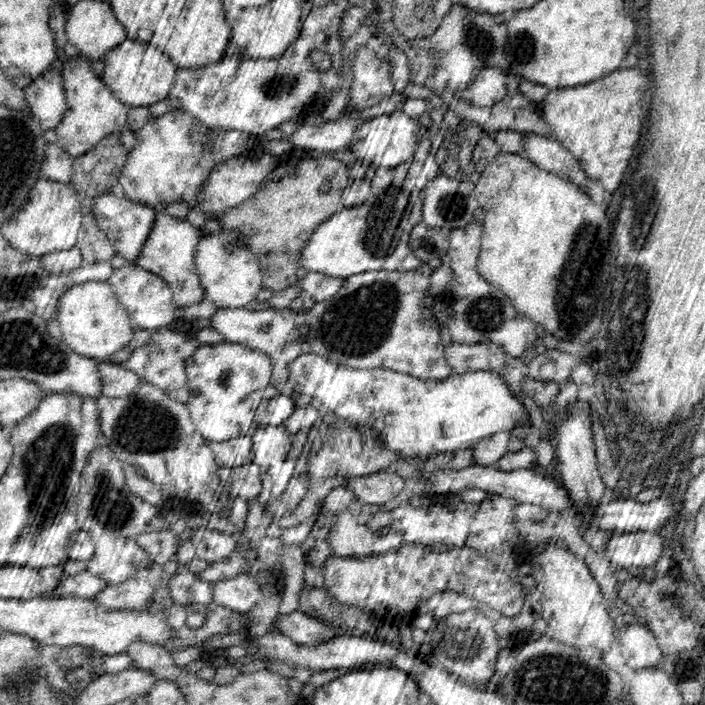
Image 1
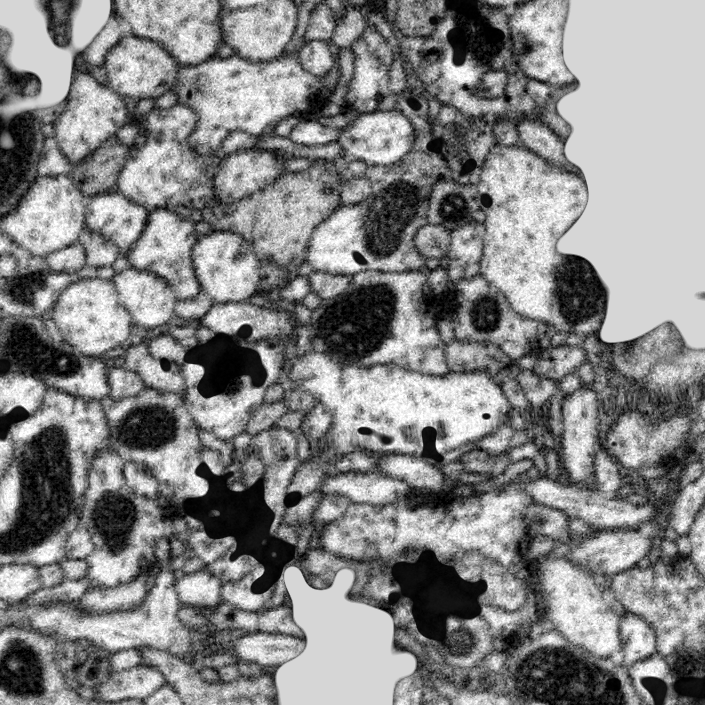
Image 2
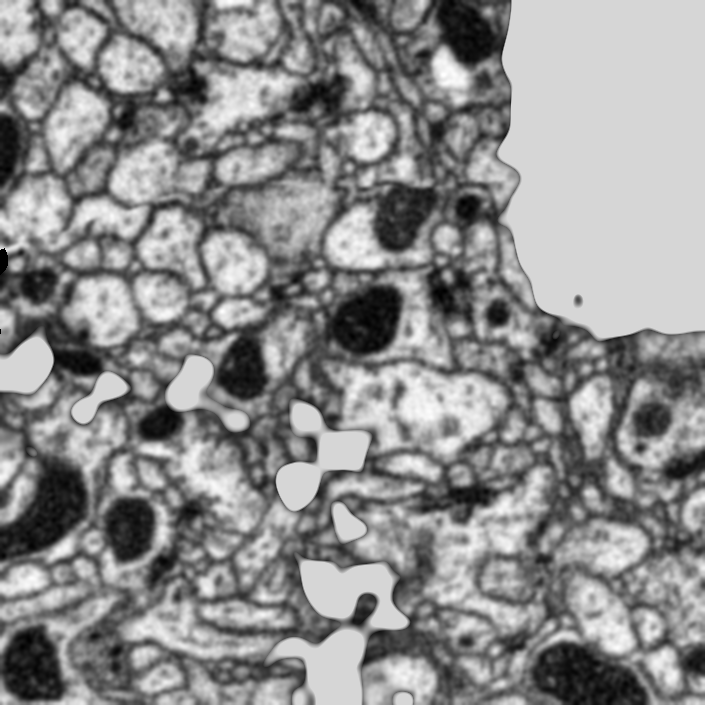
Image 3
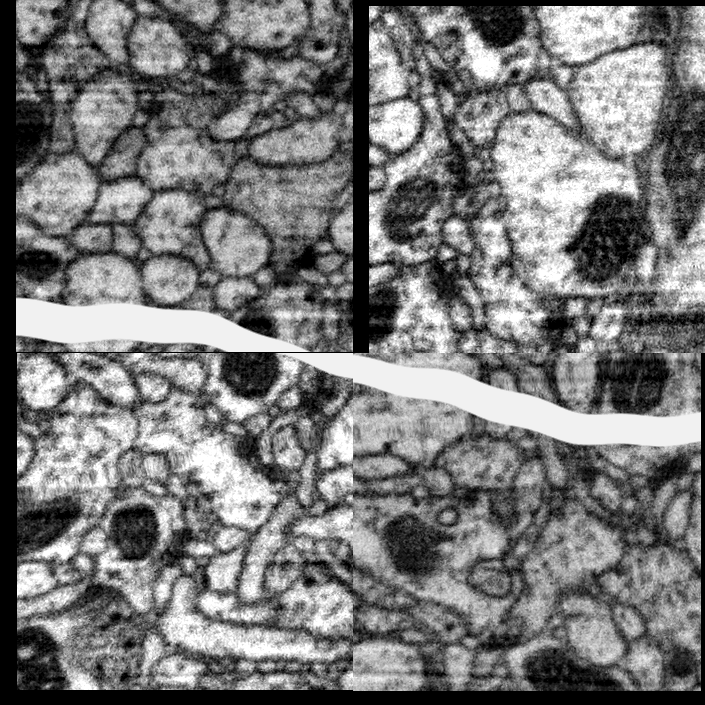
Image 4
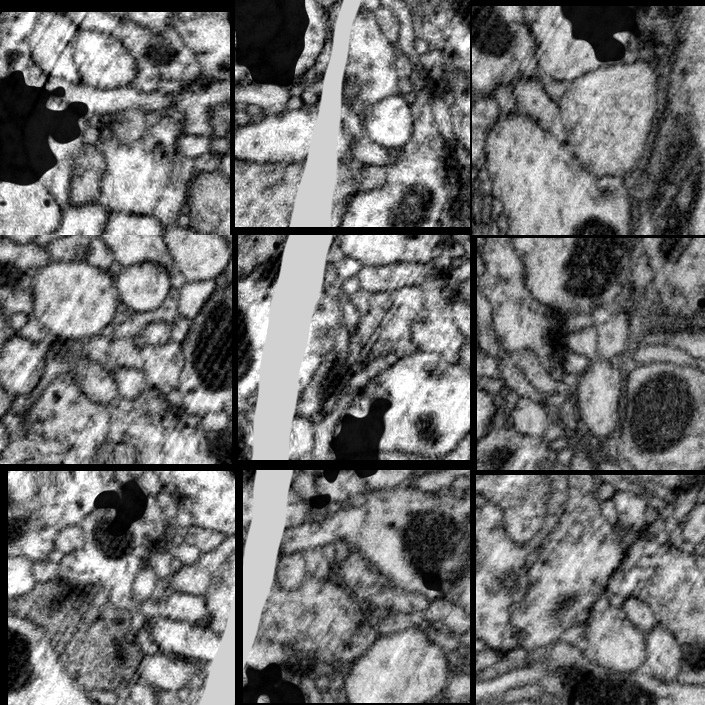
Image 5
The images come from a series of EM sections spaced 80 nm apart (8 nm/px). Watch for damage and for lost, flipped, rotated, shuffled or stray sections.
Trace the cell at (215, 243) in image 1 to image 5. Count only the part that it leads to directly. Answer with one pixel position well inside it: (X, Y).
(199, 252)

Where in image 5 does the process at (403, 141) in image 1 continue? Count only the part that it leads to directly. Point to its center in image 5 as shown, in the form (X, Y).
(390, 122)

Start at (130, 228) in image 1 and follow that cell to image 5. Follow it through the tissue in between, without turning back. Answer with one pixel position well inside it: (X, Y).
(81, 227)

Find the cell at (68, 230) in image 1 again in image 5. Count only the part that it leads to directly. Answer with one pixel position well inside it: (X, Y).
(18, 209)

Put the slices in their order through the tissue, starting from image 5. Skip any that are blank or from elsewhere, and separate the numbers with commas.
5, 4, 3, 2, 1

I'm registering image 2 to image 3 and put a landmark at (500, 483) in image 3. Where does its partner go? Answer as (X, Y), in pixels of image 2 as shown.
(488, 485)

